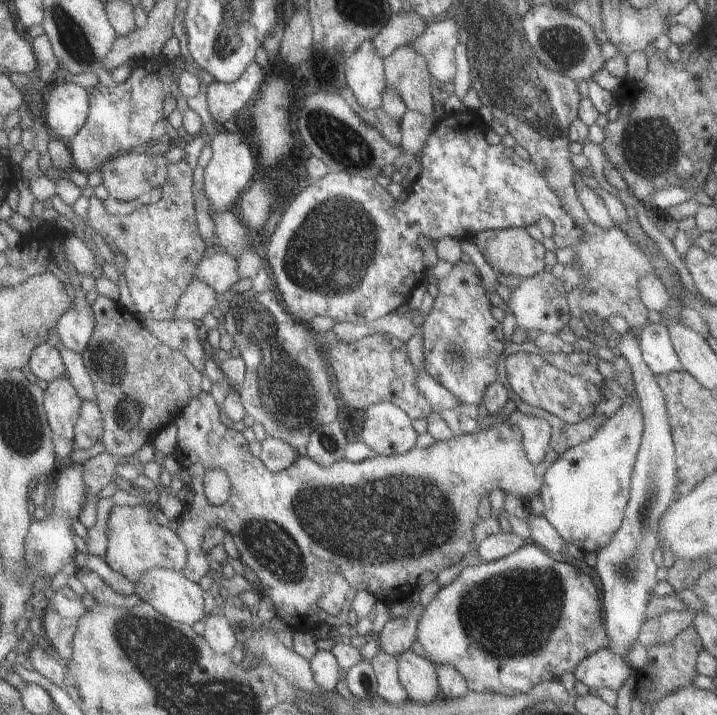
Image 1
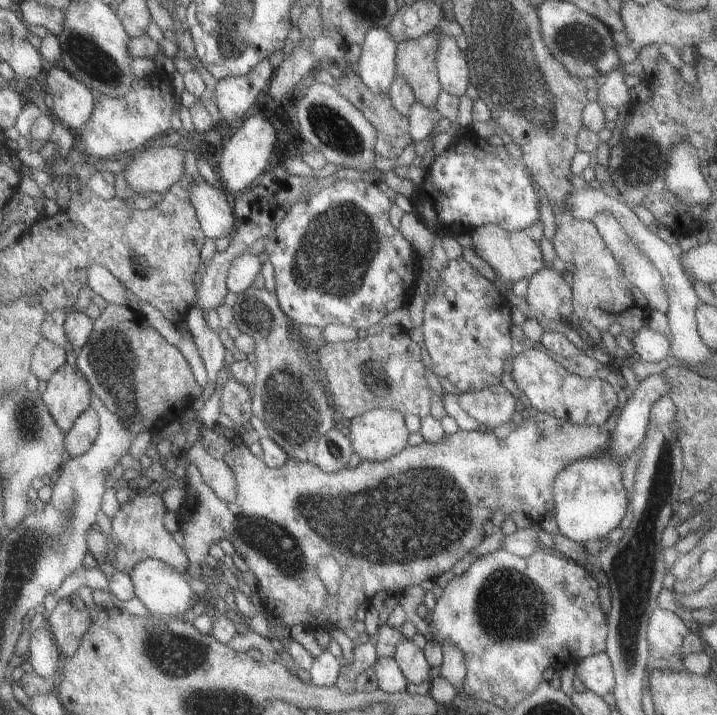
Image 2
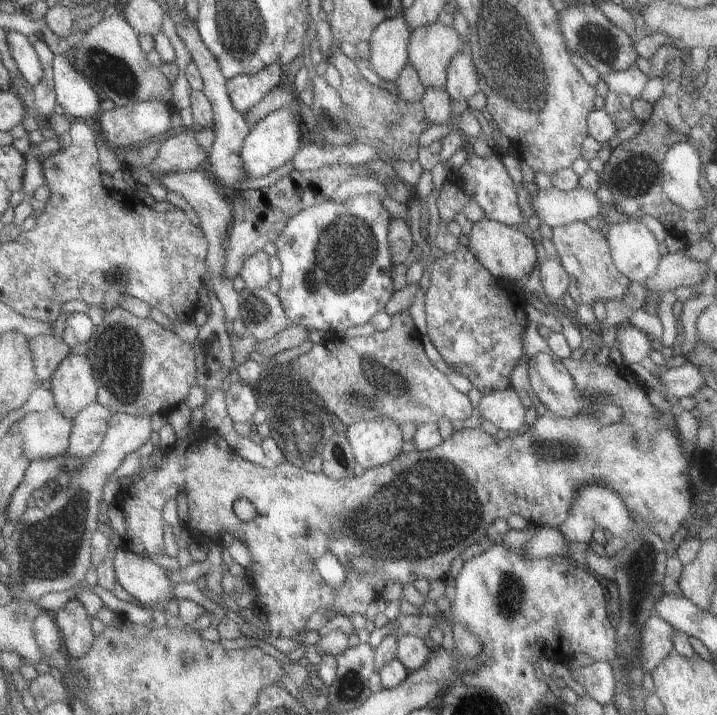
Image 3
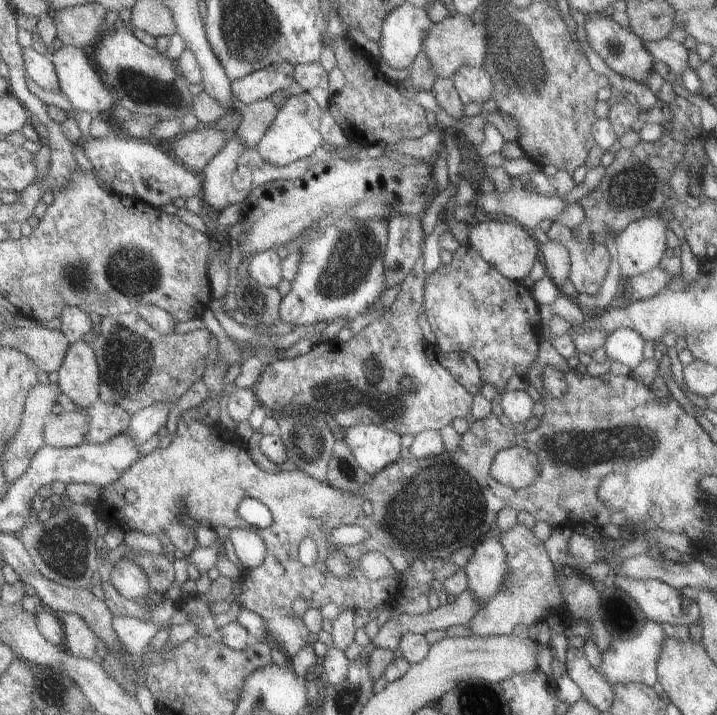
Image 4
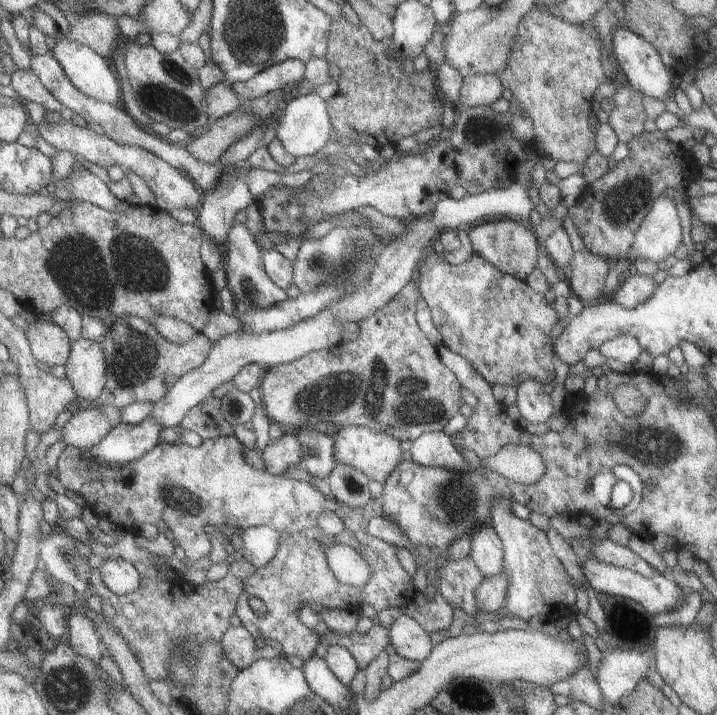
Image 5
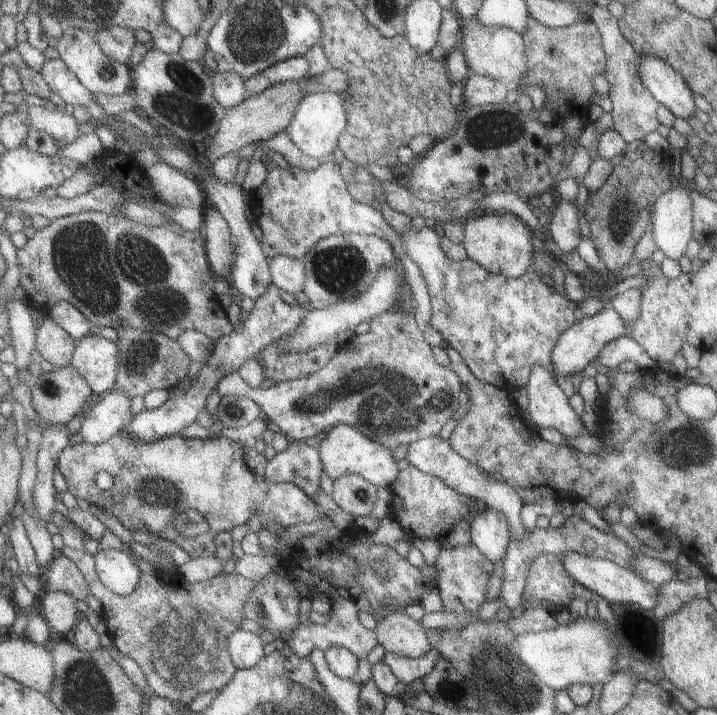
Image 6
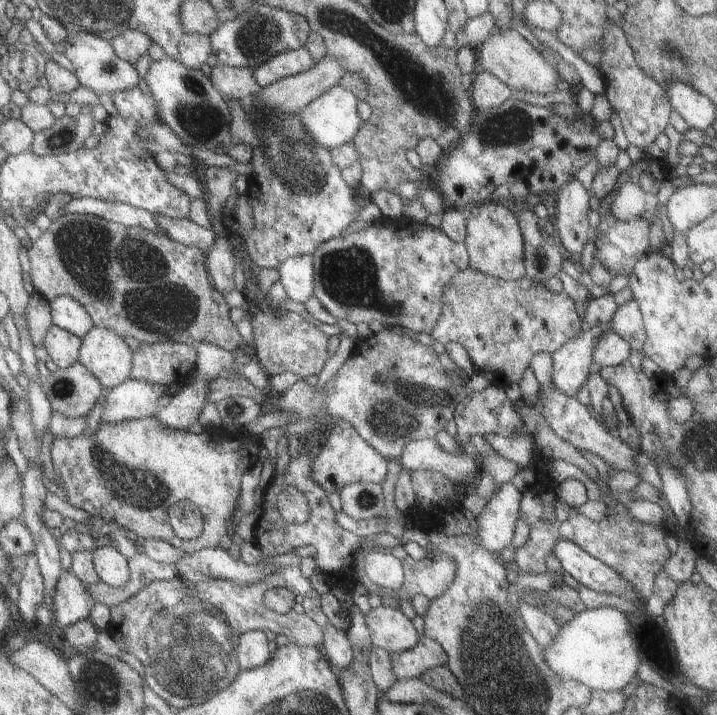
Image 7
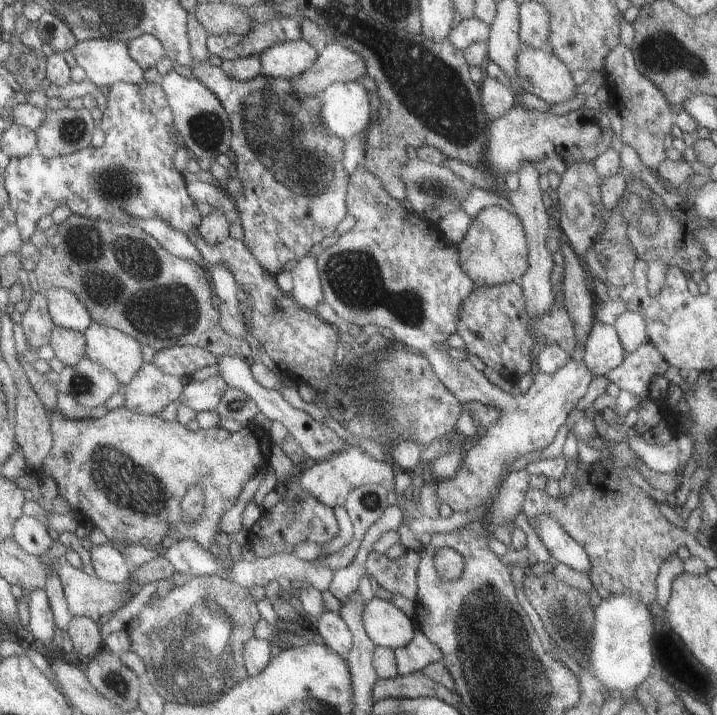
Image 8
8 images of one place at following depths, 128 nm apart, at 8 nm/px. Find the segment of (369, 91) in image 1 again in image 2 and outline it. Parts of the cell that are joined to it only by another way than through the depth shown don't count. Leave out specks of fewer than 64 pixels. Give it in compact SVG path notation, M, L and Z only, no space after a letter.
M385 28L371 29L362 42L362 54L352 71L372 93L384 93L397 77L397 44Z

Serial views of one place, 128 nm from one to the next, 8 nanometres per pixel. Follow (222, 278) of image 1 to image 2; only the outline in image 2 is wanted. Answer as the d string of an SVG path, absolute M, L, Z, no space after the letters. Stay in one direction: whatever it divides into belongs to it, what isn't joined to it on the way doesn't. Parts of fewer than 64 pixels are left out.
M245 252L231 261L225 281L228 291L238 295L250 288L262 269L258 257Z

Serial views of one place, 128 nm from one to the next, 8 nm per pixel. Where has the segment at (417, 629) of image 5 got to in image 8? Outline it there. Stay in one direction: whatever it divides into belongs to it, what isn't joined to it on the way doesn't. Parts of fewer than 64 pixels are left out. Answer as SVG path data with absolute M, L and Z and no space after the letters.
M379 597L369 600L361 612L366 634L375 646L393 650L408 644L414 636L414 619Z

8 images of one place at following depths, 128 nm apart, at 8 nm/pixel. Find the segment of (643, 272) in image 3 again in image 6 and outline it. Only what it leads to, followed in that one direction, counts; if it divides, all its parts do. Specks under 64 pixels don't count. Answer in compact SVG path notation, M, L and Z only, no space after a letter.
M682 188L670 189L668 192L659 194L654 201L654 212L652 220L645 232L650 232L650 236L656 242L657 250L661 250L665 257L672 260L680 260L686 254L686 246L693 238L694 212L692 212L692 190Z

